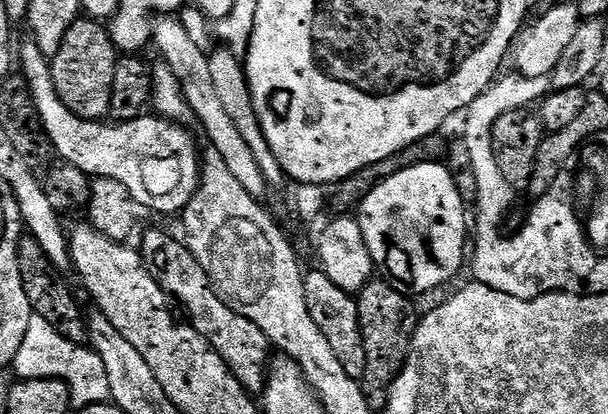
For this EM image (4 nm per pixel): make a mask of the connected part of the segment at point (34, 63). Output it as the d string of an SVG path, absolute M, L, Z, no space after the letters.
M35 42L18 48L18 68L28 83L33 106L37 108L52 151L63 163L78 166L89 178L101 176L122 182L141 209L183 213L200 189L202 167L201 149L196 149L196 140L184 129L187 127L183 123L166 120L159 114L145 114L136 120L116 123L81 120L58 98L49 57Z

